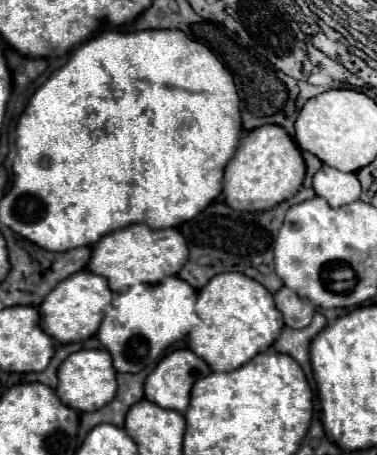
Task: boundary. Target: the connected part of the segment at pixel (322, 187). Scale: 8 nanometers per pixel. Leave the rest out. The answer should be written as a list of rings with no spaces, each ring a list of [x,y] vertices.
[[[323,166],[313,176],[313,188],[317,196],[325,198],[329,206],[339,208],[345,204],[351,204],[359,200],[361,196],[361,184],[357,182],[357,176],[353,172],[341,172],[331,166]]]

